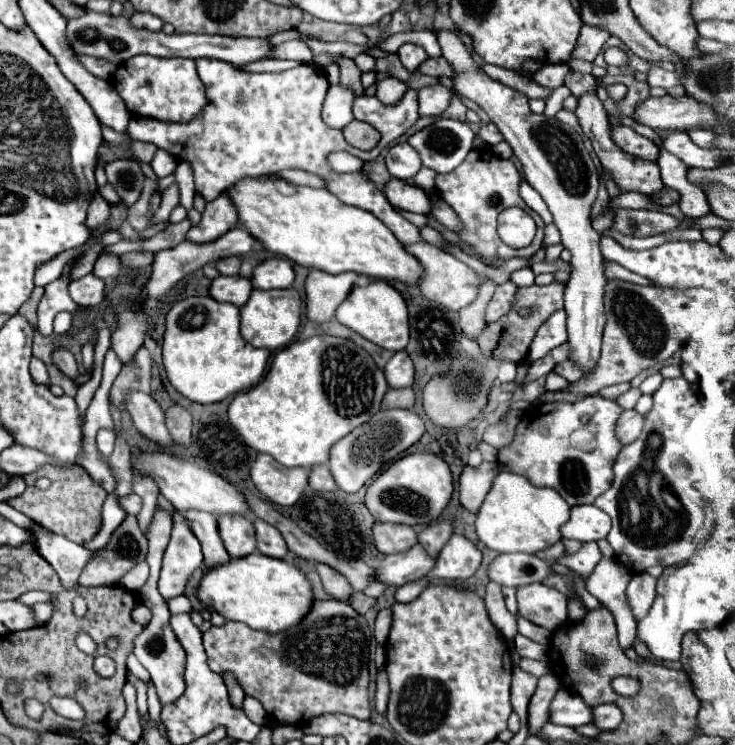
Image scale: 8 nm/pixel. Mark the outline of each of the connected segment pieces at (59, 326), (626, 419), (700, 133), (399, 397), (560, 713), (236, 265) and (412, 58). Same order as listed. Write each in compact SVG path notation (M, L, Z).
M59 312L57 316L55 316L55 332L57 334L63 334L63 332L67 332L71 328L71 314L69 312Z
M623 410L623 414L619 416L619 422L615 426L615 434L619 438L619 442L623 442L623 446L635 442L635 438L639 438L643 430L643 416L635 410Z
M689 130L689 138L701 148L711 148L715 134L707 132L707 130Z
M389 388L385 398L383 398L381 408L383 410L387 410L387 408L413 408L413 404L415 404L415 392L413 392L413 388L407 388L407 390Z
M559 690L551 702L549 708L549 722L561 724L561 726L581 726L591 724L591 708L569 690Z
M239 256L221 258L219 262L215 262L215 268L217 268L221 274L225 274L225 276L239 274L239 268L241 268L241 258L239 258Z
M403 44L397 54L399 54L399 58L401 58L401 64L403 64L409 72L417 72L417 68L429 58L427 52L425 52L421 46L417 46L417 44Z

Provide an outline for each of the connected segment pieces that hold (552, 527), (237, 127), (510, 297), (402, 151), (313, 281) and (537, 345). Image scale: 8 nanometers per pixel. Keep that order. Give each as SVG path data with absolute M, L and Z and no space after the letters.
M499 472L477 514L475 526L479 538L491 550L535 554L539 550L549 548L561 538L559 528L567 520L569 520L569 504L553 488L533 486L521 474Z
M199 58L195 62L197 62L199 78L203 80L203 84L207 88L207 98L209 98L209 104L203 108L203 112L195 120L191 120L189 124L165 124L159 120L151 120L151 118L147 120L141 116L133 116L127 132L135 140L155 144L157 148L169 152L177 162L187 162L193 170L195 194L203 196L205 202L213 202L227 186L235 184L237 180L241 180L245 176L279 174L283 170L305 170L311 174L319 174L319 178L323 178L327 182L327 190L331 194L335 194L341 202L357 206L357 208L367 210L373 216L377 216L395 234L395 238L401 244L407 246L413 242L421 242L419 228L413 226L411 222L407 222L399 212L395 212L391 208L391 204L387 202L385 194L379 192L367 176L363 176L363 174L337 174L327 164L327 156L331 152L337 152L337 150L345 150L364 162L376 159L383 148L391 145L395 138L399 138L419 118L419 114L417 114L417 90L407 90L395 106L383 106L383 102L379 102L379 98L375 98L375 96L355 98L353 118L367 122L381 132L381 140L373 150L361 151L353 148L351 144L347 144L343 138L343 132L329 128L321 118L321 106L323 106L327 90L329 90L329 80L327 80L323 70L309 66L309 64L301 64L297 68L291 68L285 72L275 72L275 74L249 74L249 72L239 70L237 66L231 66L227 62L213 60L213 58Z
M513 282L499 285L486 308L485 322L493 322L493 320L499 320L501 316L505 316L515 304L517 290L519 290L519 286L515 286Z
M407 142L395 144L387 152L387 158L385 160L387 160L389 174L393 178L399 178L399 180L411 180L419 172L419 168L421 168L419 154Z
M311 270L305 282L307 294L307 318L313 322L329 322L335 316L337 306L349 296L355 286L357 274L323 274L323 270Z
M557 310L537 332L537 336L531 342L529 348L529 360L535 362L539 358L545 358L545 354L549 354L553 348L561 346L563 342L567 342L567 328L565 328L565 320L567 314L565 310Z

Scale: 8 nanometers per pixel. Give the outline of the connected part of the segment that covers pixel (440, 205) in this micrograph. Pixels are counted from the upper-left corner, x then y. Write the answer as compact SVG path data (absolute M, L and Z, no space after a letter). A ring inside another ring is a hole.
M435 196L435 200L433 200L433 206L431 206L431 214L441 222L441 224L445 224L449 230L453 230L453 232L457 232L459 230L459 218L457 218L457 214L445 204L445 202L441 202L441 198L439 196Z

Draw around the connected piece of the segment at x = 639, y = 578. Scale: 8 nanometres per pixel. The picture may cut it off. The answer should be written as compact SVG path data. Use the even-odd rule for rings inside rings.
M643 572L643 574L633 574L633 578L625 590L627 604L637 622L649 614L649 608L657 596L655 584L657 584L657 580L653 576L649 576L647 572Z

